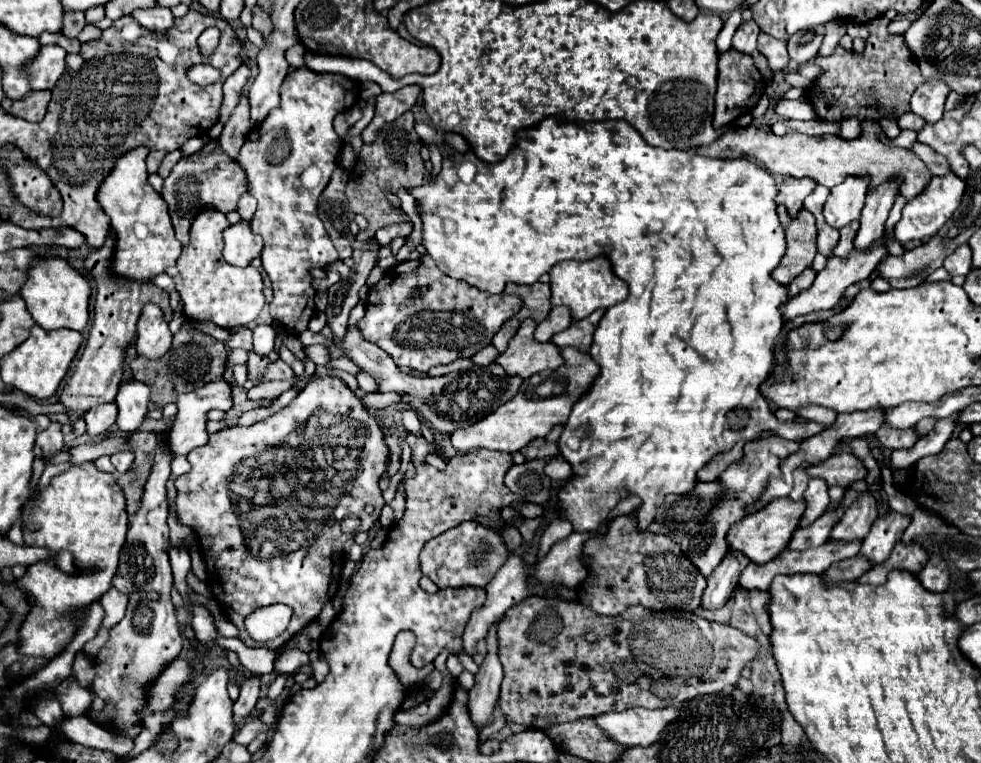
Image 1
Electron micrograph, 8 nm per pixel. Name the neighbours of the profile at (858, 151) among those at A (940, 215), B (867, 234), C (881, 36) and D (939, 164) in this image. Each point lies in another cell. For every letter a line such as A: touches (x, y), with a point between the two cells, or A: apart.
A: touches (922, 190)
B: touches (891, 179)
C: touches (870, 119)
D: touches (922, 161)

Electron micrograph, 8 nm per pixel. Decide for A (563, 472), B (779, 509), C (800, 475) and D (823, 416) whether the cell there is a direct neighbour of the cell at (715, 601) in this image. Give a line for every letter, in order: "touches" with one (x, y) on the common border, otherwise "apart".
A: apart
B: touches (741, 552)
C: apart
D: apart

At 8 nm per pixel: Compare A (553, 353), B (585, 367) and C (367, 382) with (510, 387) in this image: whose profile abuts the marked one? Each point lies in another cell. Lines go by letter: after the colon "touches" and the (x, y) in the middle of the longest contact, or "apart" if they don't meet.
A: touches (508, 372)
B: touches (490, 412)
C: touches (373, 378)

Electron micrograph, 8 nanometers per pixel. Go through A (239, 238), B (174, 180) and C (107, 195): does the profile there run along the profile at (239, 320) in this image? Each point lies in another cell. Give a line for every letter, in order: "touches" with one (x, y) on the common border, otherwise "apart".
A: touches (223, 255)
B: touches (198, 215)
C: touches (179, 255)

